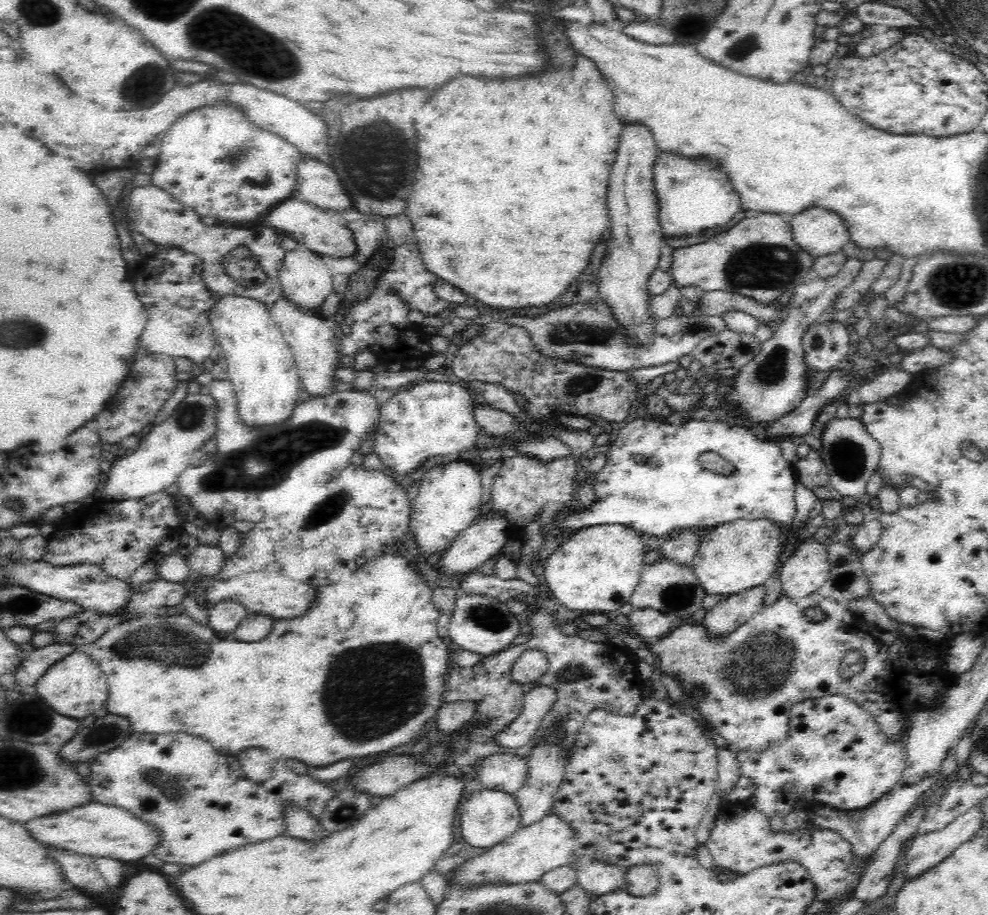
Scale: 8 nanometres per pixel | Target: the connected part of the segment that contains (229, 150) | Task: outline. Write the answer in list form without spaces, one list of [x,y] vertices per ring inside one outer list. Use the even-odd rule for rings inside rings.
[[[214,103],[187,112],[163,134],[158,170],[151,174],[151,184],[169,192],[201,217],[214,216],[220,221],[230,220],[230,224],[250,224],[250,220],[258,220],[282,200],[297,194],[300,178],[296,168],[304,156],[294,144],[254,124],[238,105]]]

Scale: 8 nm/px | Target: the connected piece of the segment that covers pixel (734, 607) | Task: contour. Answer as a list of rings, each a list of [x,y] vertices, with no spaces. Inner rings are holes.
[[[758,585],[723,598],[703,618],[708,637],[720,640],[742,626],[763,605],[764,596],[766,588]]]

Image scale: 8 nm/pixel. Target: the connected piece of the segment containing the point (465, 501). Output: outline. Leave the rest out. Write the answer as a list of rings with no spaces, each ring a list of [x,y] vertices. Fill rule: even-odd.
[[[450,461],[435,465],[421,479],[418,494],[410,516],[410,532],[416,536],[420,550],[426,554],[444,552],[453,540],[481,516],[480,508],[485,502],[482,496],[480,469],[468,461]]]

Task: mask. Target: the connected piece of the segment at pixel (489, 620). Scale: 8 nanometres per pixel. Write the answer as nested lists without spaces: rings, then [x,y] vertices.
[[[459,593],[452,610],[447,640],[456,642],[464,650],[489,657],[507,649],[518,635],[520,635],[520,621],[510,611],[505,601],[498,601],[481,594]]]

